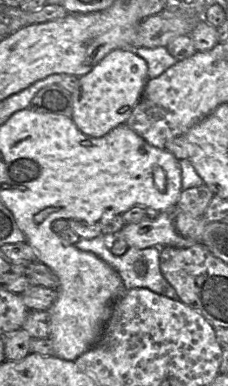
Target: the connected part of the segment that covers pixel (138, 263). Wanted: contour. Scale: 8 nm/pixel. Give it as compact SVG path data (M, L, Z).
M103 236L93 239L80 238L74 245L81 251L95 254L118 272L125 290L148 288L157 294L177 298L175 289L161 272L159 247L129 247L124 254L116 256L107 247Z

